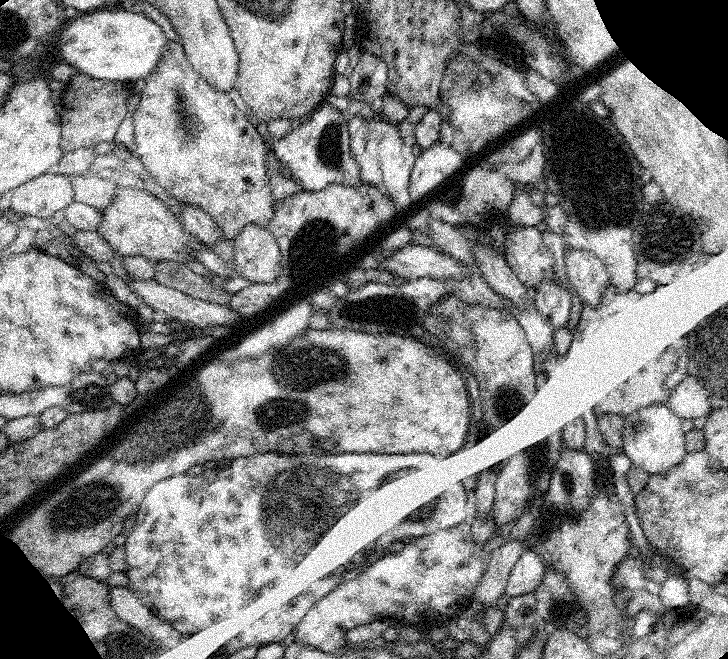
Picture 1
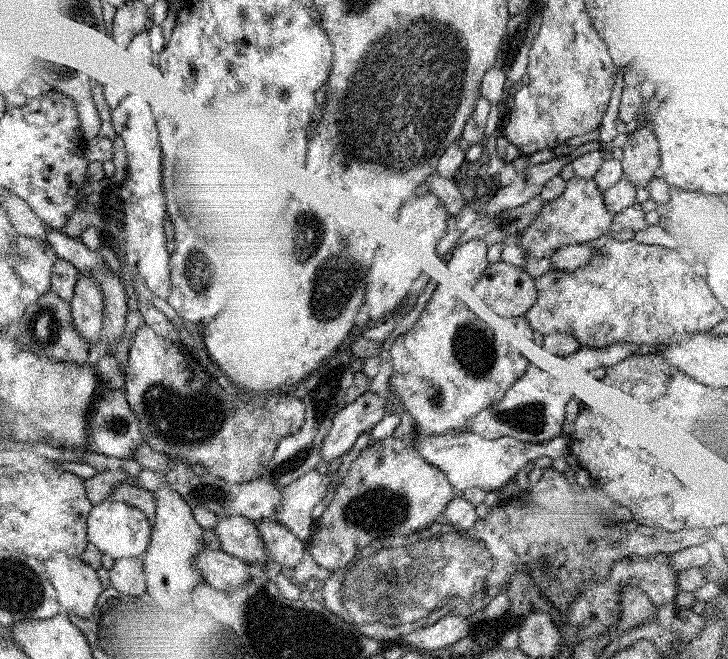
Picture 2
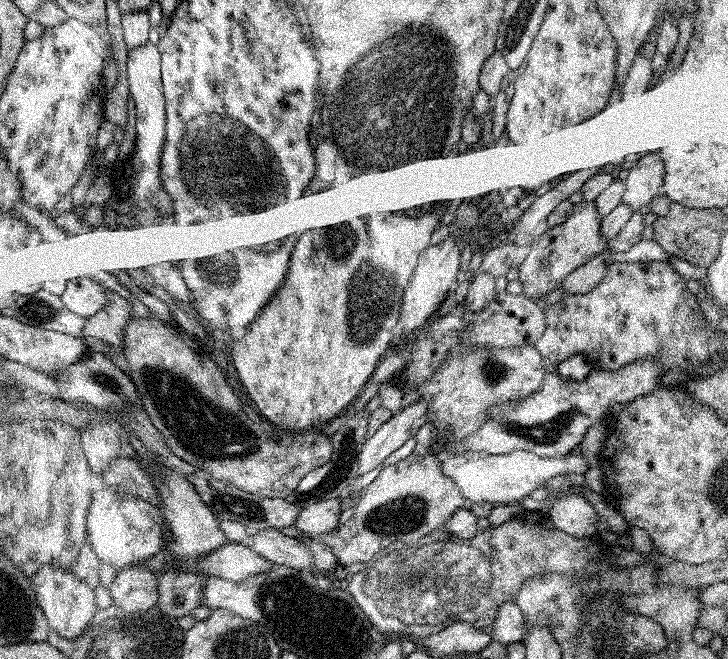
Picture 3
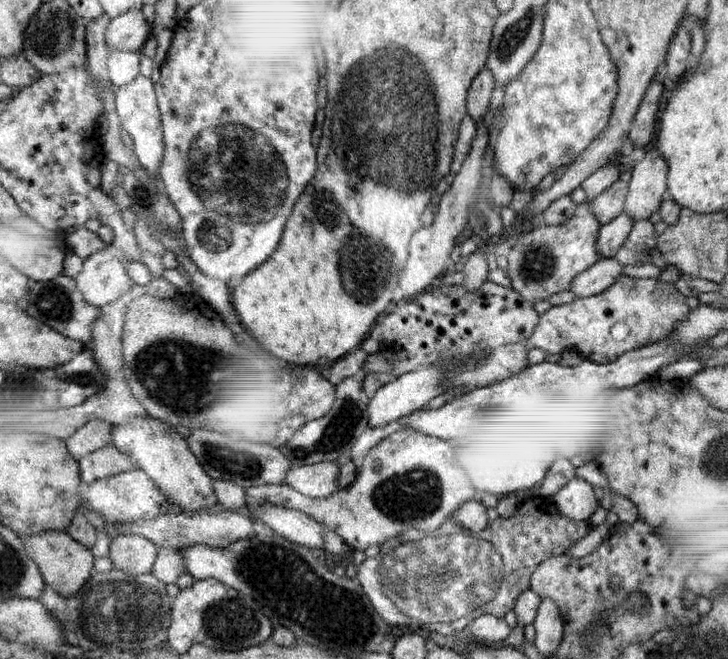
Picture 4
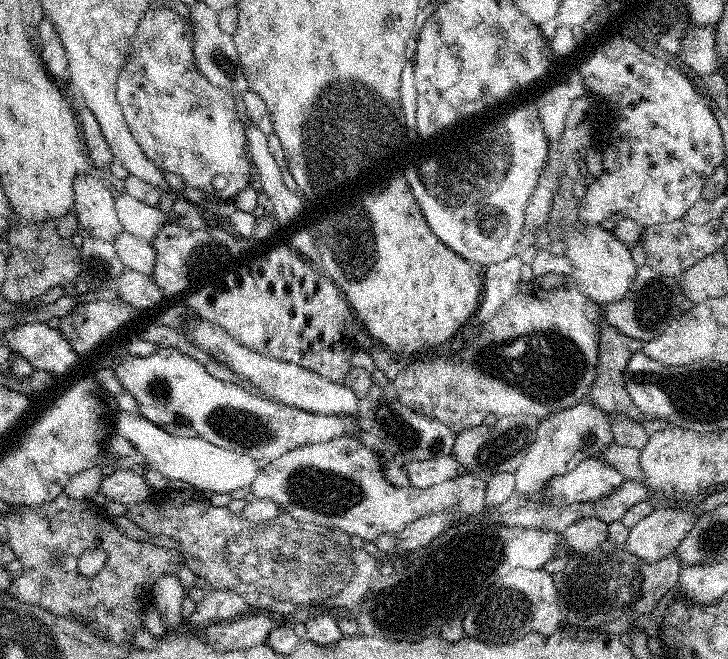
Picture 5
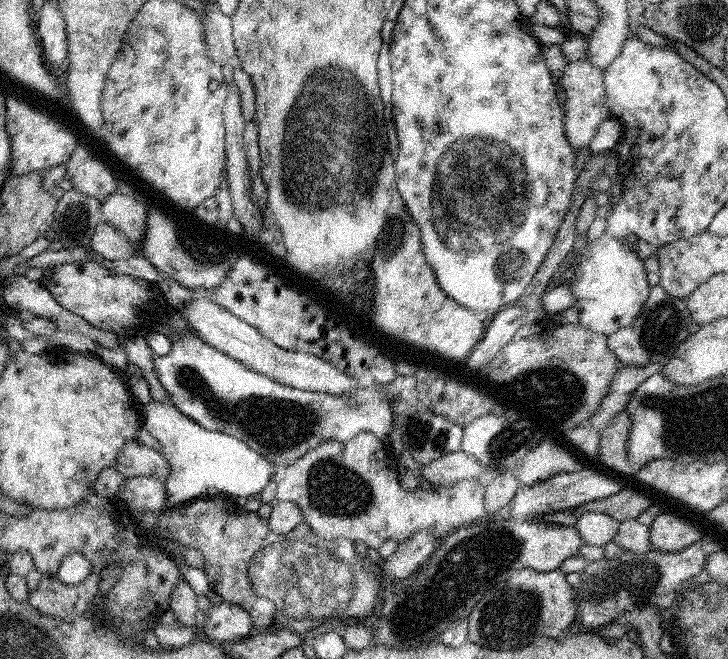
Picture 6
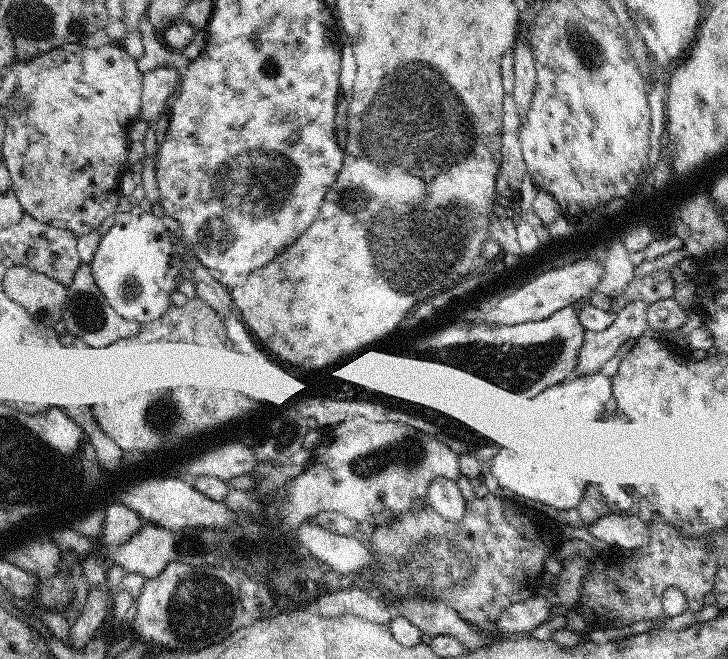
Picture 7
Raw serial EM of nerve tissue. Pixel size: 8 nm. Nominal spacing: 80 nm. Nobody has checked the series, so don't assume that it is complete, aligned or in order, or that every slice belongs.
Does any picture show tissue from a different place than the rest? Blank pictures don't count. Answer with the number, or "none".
none

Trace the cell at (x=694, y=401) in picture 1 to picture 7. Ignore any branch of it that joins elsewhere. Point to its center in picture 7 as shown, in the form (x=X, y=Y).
(x=121, y=523)

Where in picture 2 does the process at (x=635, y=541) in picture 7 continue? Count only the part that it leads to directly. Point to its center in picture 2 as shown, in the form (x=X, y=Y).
(x=553, y=493)

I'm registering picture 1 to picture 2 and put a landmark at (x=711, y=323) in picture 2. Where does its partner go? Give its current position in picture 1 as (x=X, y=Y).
(x=176, y=45)

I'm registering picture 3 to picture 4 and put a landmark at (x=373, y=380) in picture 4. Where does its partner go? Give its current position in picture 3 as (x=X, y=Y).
(x=375, y=421)

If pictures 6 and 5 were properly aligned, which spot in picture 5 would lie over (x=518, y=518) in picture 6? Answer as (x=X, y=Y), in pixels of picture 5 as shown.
(x=512, y=518)

